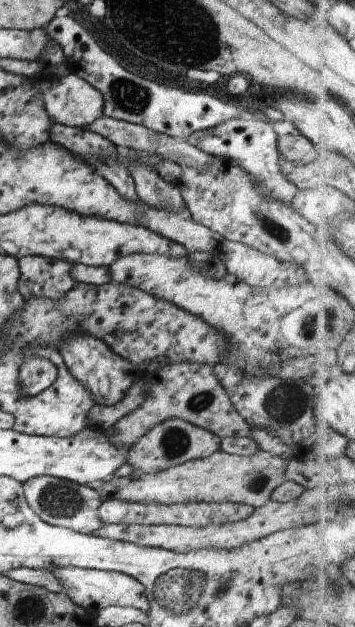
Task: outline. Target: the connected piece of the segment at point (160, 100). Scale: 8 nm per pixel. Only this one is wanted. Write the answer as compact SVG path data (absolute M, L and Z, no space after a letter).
M69 16L53 18L45 30L49 38L63 48L65 57L70 59L70 70L79 74L88 84L103 94L103 114L109 118L143 125L158 136L165 135L187 141L193 132L215 128L221 122L239 118L242 112L248 111L248 108L222 102L215 96L208 96L201 92L191 94L189 90L181 90L181 88L175 90L173 86L165 86L165 84L159 86L153 80L139 78L127 72L113 56L97 45L90 32Z

